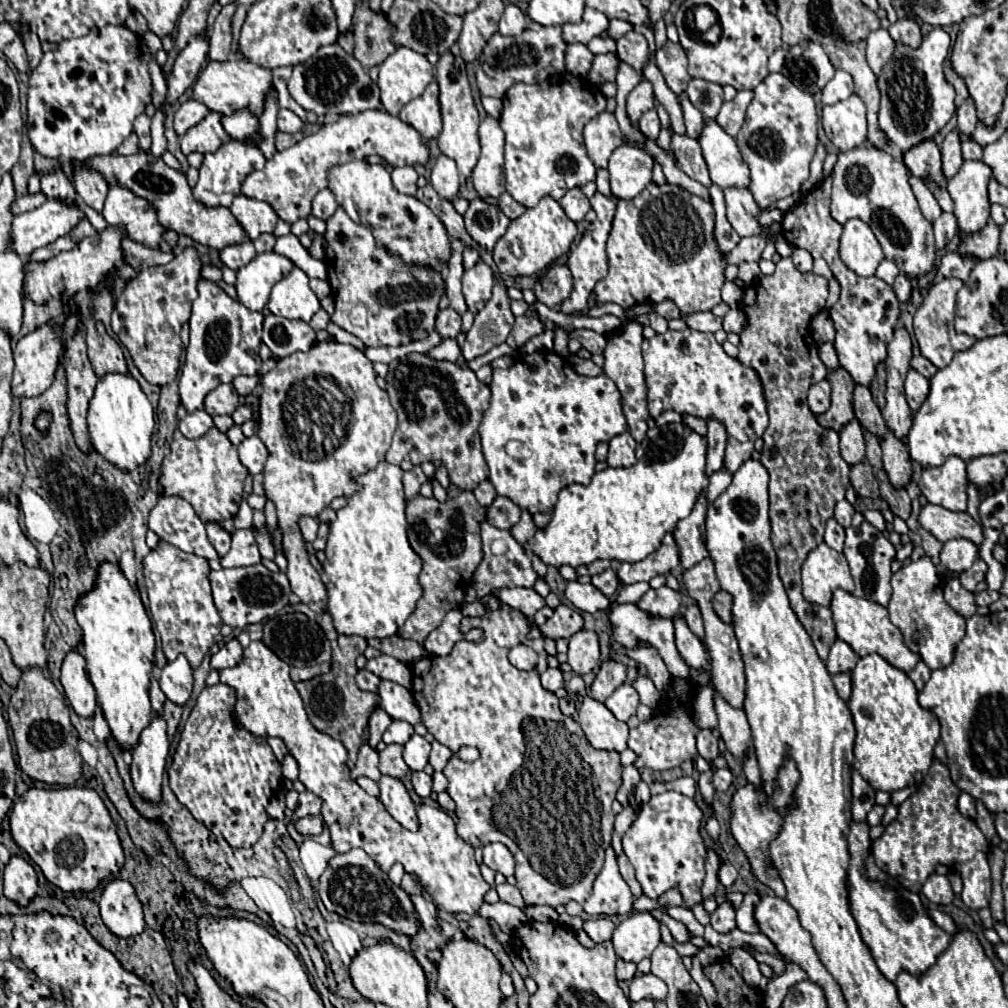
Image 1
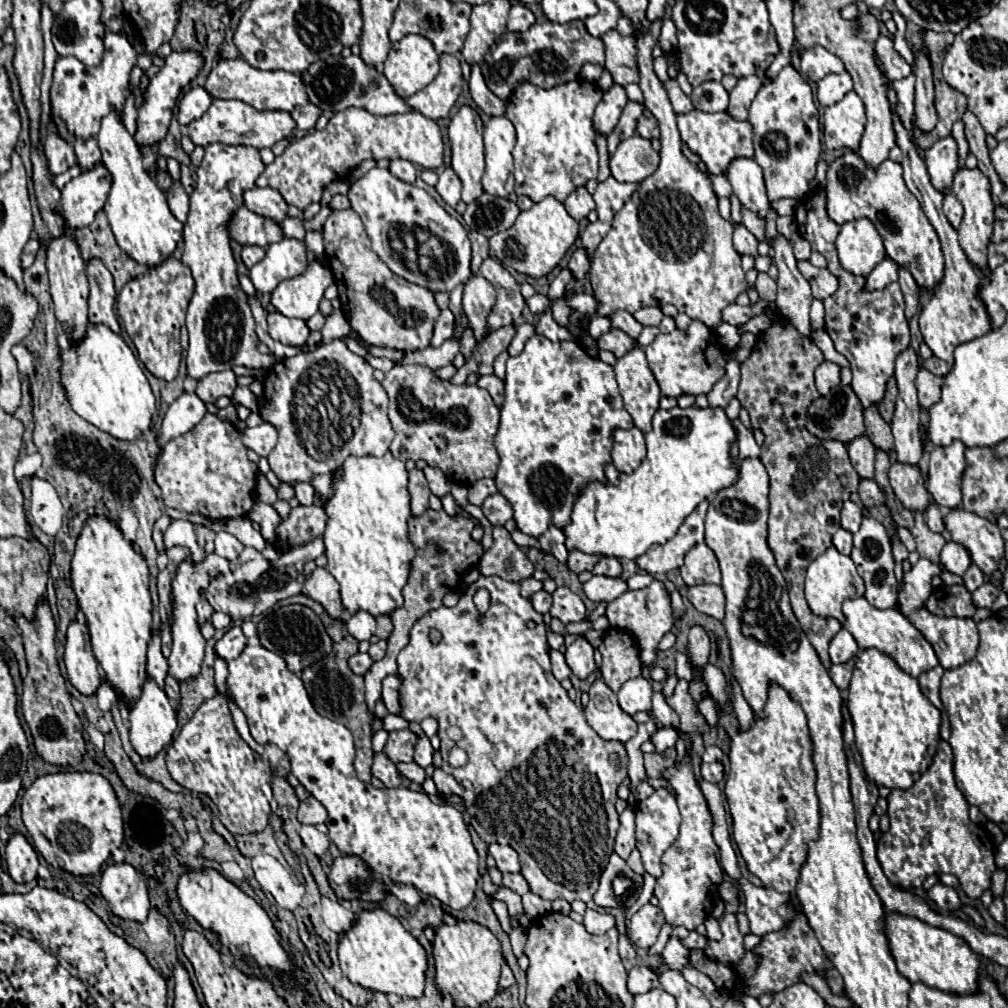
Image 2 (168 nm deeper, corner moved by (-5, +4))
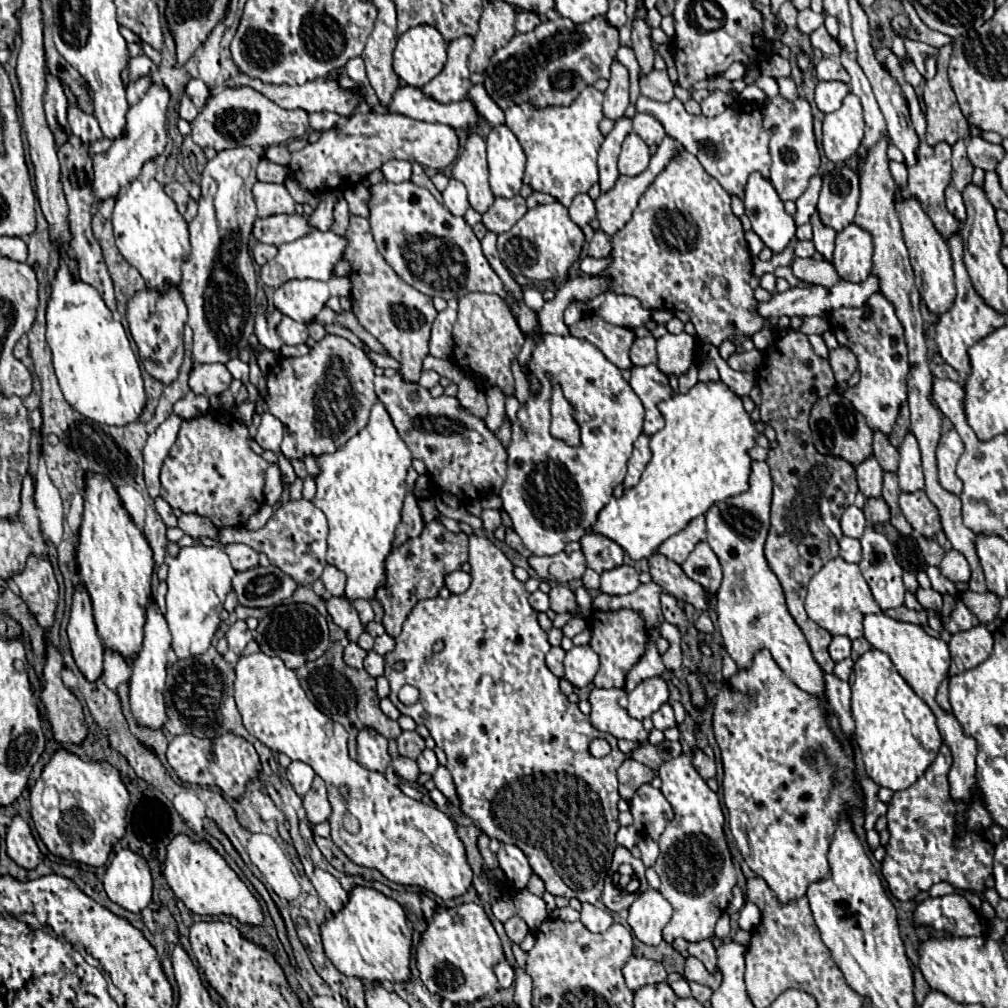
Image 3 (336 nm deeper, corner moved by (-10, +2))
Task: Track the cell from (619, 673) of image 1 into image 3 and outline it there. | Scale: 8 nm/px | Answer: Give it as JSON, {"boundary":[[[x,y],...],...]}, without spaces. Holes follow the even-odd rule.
{"boundary":[[[619,610],[619,612],[591,612],[591,618],[587,618],[587,624],[593,630],[593,638],[589,646],[599,654],[601,668],[593,680],[597,688],[625,688],[627,672],[639,662],[639,658],[645,652],[647,642],[647,630],[639,614],[633,610]]]}

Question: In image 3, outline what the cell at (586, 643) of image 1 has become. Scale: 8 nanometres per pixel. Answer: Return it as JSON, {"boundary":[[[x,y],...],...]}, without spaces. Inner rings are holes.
{"boundary":[[[573,646],[565,656],[565,678],[577,686],[585,688],[593,682],[599,670],[599,656],[589,646]]]}

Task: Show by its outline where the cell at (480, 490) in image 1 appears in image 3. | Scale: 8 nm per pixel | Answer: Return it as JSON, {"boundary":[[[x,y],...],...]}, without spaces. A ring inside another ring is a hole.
{"boundary":[[[473,534],[469,538],[469,564],[473,580],[467,592],[451,594],[447,600],[433,598],[419,602],[419,606],[411,610],[411,618],[403,624],[395,650],[385,658],[385,678],[391,684],[389,700],[401,714],[409,714],[415,722],[425,724],[437,746],[443,746],[461,810],[489,838],[499,840],[501,834],[503,840],[505,834],[505,842],[519,846],[527,854],[533,872],[545,882],[549,894],[567,900],[579,898],[579,902],[599,906],[603,880],[611,866],[613,850],[617,848],[619,792],[615,772],[627,756],[619,750],[617,738],[599,734],[599,730],[591,726],[589,716],[561,692],[559,678],[545,664],[545,654],[551,650],[547,632],[539,626],[537,610],[533,610],[527,600],[529,592],[513,576],[513,564],[507,556],[485,536]],[[437,640],[445,642],[439,654],[433,652]],[[395,662],[403,662],[403,668],[397,670]],[[405,684],[419,690],[419,700],[411,706],[401,704],[397,698],[399,688]],[[595,738],[603,738],[611,744],[609,756],[591,756],[589,744]],[[461,756],[465,764],[459,764]],[[535,772],[569,772],[585,780],[599,796],[603,816],[599,814],[599,818],[595,818],[597,814],[589,812],[589,824],[587,814],[583,818],[583,810],[567,816],[567,820],[573,822],[571,834],[577,834],[577,842],[581,842],[579,886],[567,886],[559,876],[555,868],[559,856],[557,848],[555,852],[543,850],[541,802],[511,802],[511,808],[503,810],[495,806],[495,796],[501,788]],[[535,830],[539,834],[535,834]]]}

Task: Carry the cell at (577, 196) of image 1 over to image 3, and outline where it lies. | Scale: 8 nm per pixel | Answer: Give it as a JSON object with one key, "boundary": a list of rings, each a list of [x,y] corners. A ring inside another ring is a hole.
{"boundary":[[[577,194],[573,198],[573,204],[569,206],[569,216],[579,228],[587,226],[591,218],[595,218],[595,204],[589,198],[589,194]]]}

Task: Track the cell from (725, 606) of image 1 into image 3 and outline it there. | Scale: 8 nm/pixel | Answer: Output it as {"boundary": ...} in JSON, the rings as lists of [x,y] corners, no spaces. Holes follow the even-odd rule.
{"boundary":[[[653,554],[649,558],[649,568],[651,568],[651,578],[655,584],[663,588],[663,592],[675,596],[677,600],[683,600],[695,610],[709,610],[709,592],[691,580],[679,564],[663,558],[661,554]]]}

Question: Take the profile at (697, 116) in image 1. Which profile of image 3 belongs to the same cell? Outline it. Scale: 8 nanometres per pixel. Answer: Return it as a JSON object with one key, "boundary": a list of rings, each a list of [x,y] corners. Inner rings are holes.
{"boundary":[[[639,96],[635,108],[637,108],[637,112],[645,112],[645,114],[655,116],[663,124],[665,132],[671,138],[675,138],[687,152],[697,156],[701,166],[729,194],[737,194],[739,198],[743,198],[743,186],[747,182],[747,174],[751,174],[753,170],[761,172],[761,174],[769,174],[771,158],[769,158],[767,144],[769,144],[771,130],[763,130],[761,110],[757,106],[753,108],[751,104],[737,102],[731,108],[727,108],[723,114],[719,114],[715,118],[705,118],[703,114],[699,114],[699,116],[689,114],[677,98],[661,104],[651,98]]]}

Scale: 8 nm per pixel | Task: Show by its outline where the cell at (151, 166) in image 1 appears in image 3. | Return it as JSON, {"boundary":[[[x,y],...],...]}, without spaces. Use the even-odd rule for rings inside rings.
{"boundary":[[[281,214],[281,216],[271,216],[271,218],[257,218],[253,224],[253,236],[259,242],[265,244],[285,244],[293,242],[301,236],[311,232],[307,218],[301,214]]]}

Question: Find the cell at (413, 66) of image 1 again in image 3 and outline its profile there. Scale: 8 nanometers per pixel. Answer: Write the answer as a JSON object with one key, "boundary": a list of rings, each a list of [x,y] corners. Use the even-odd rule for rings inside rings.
{"boundary":[[[415,26],[397,40],[395,74],[413,88],[423,88],[445,66],[447,42],[433,26]]]}

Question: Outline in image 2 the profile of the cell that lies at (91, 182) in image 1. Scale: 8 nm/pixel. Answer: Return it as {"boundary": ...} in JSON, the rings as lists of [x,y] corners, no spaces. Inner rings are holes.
{"boundary":[[[94,136],[90,140],[74,140],[74,150],[76,150],[76,156],[78,156],[78,164],[84,170],[102,162],[102,154],[98,152],[98,144],[96,144]]]}

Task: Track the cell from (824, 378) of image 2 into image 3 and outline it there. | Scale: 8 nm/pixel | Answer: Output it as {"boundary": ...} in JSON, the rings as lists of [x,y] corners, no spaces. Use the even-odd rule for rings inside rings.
{"boundary":[[[843,346],[829,352],[829,364],[831,364],[837,384],[847,382],[851,378],[851,374],[857,370],[857,358]]]}

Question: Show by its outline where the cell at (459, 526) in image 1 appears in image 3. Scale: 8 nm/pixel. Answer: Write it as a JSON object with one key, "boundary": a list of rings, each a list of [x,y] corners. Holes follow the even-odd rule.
{"boundary":[[[431,520],[425,524],[421,536],[407,540],[397,550],[393,550],[387,558],[387,582],[391,582],[391,590],[383,590],[379,594],[379,602],[385,610],[383,626],[391,638],[401,634],[401,626],[415,608],[417,602],[427,598],[437,598],[439,590],[445,586],[445,576],[461,570],[469,558],[469,536],[465,532],[449,532],[439,520]]]}

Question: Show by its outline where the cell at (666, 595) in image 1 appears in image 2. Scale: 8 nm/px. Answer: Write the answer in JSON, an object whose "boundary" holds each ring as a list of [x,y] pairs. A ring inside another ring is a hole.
{"boundary":[[[654,580],[650,586],[640,588],[640,590],[628,590],[622,596],[618,596],[616,600],[608,602],[606,618],[608,618],[610,626],[626,628],[636,636],[638,646],[640,646],[640,664],[642,664],[642,668],[648,668],[648,666],[652,666],[656,662],[658,644],[660,644],[662,636],[666,632],[670,632],[672,626],[674,626],[670,594],[666,592],[666,588],[664,588],[664,584],[660,580]]]}

